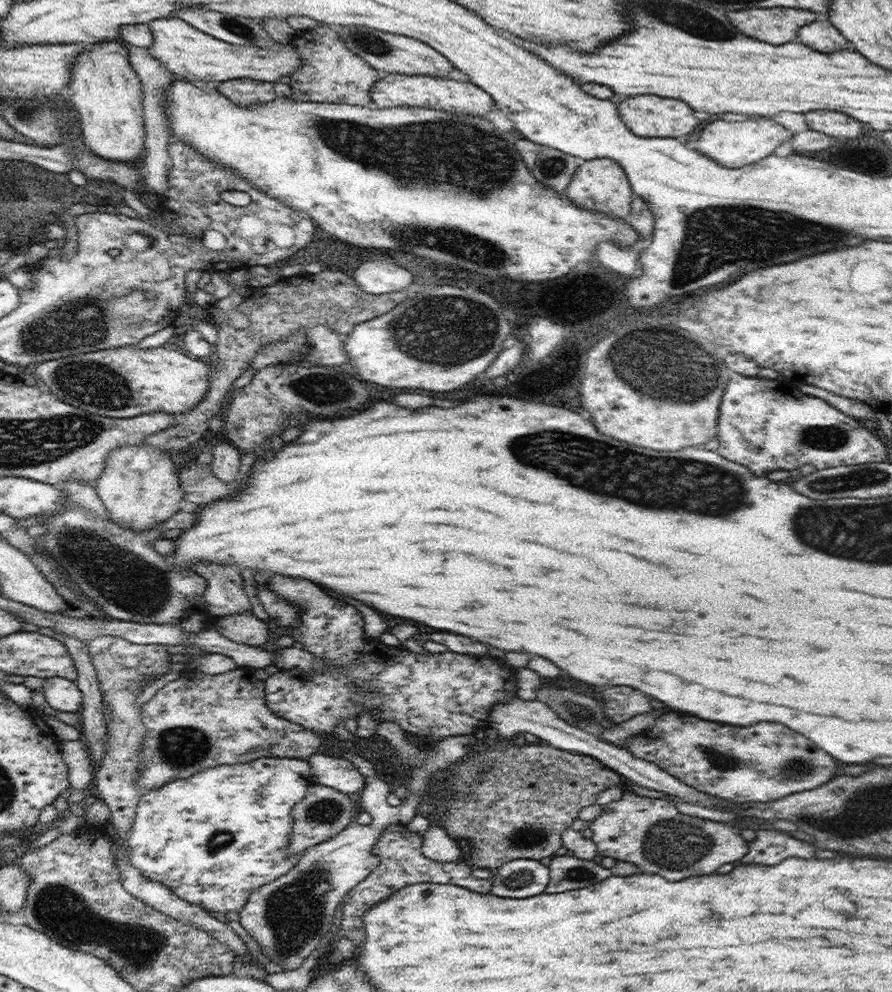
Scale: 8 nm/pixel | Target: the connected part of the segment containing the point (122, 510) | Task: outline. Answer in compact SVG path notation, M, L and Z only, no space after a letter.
M145 443L126 445L107 454L104 468L93 485L114 524L132 528L134 534L148 532L159 522L174 516L180 508L178 504L184 499L176 468L169 450L163 451Z

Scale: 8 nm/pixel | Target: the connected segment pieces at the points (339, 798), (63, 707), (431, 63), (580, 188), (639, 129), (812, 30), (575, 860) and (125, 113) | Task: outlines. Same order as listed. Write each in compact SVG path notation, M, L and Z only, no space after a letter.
M316 783L310 785L304 798L291 810L293 820L292 834L289 838L289 852L299 854L311 846L330 840L352 823L352 815L359 811L358 803L331 786Z
M62 677L44 679L43 696L56 711L80 713L83 703L82 692L75 681Z
M332 26L340 34L344 44L354 54L361 56L372 68L381 74L425 74L426 76L448 78L448 74L455 66L438 50L432 48L425 42L410 38L402 34L392 34L384 30L376 30L367 26Z
M609 158L582 161L576 174L569 182L566 194L578 206L598 211L606 218L625 221L631 213L631 202L634 197L634 192L624 169L614 159Z
M642 94L642 96L634 96L618 104L618 112L620 112L622 122L634 134L644 138L656 136L684 139L684 134L690 134L698 126L698 118L694 116L694 110L686 102L674 100L674 98L658 98L658 96Z
M816 20L808 26L804 26L798 32L798 36L800 36L802 44L806 44L810 48L816 46L816 50L824 52L824 54L838 52L838 50L844 50L844 48L852 48L850 42L846 42L846 38L828 20L822 20L822 22Z
M566 852L555 854L547 863L550 884L544 889L546 894L586 888L606 880L612 874L610 869L590 858L582 859Z
M119 38L86 46L75 58L71 76L70 99L80 114L83 140L92 153L126 163L144 156L143 90L138 73L129 61L126 42Z

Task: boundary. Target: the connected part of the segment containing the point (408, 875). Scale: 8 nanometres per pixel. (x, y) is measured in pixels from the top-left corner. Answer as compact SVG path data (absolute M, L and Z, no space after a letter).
M391 824L388 829L382 831L382 836L374 845L373 853L379 858L379 865L360 883L343 898L342 921L336 933L328 933L321 941L319 946L324 946L330 940L330 946L333 946L346 937L354 944L356 948L362 948L364 944L364 930L362 930L362 916L372 908L374 904L386 900L391 894L405 886L423 882L433 882L436 884L447 884L461 886L480 894L490 893L493 879L476 879L472 876L473 867L469 867L463 862L436 862L424 856L422 852L422 835L410 832L407 825Z

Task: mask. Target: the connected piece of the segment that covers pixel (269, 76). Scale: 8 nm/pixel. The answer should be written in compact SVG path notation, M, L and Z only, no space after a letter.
M162 17L149 22L154 42L149 52L160 61L176 78L186 81L222 83L234 78L250 78L263 82L276 83L286 75L291 75L301 65L300 55L292 42L277 43L277 48L256 48L255 46L236 46L206 34L185 20Z

